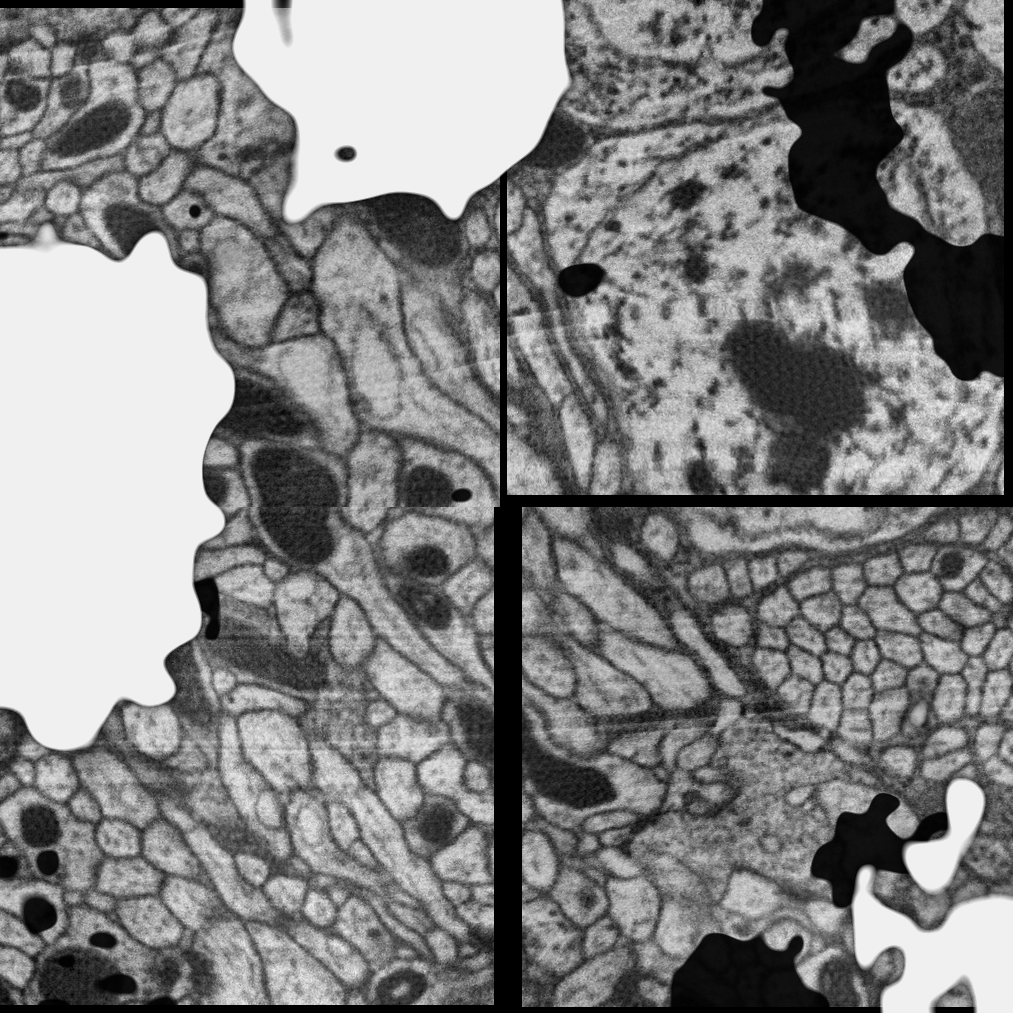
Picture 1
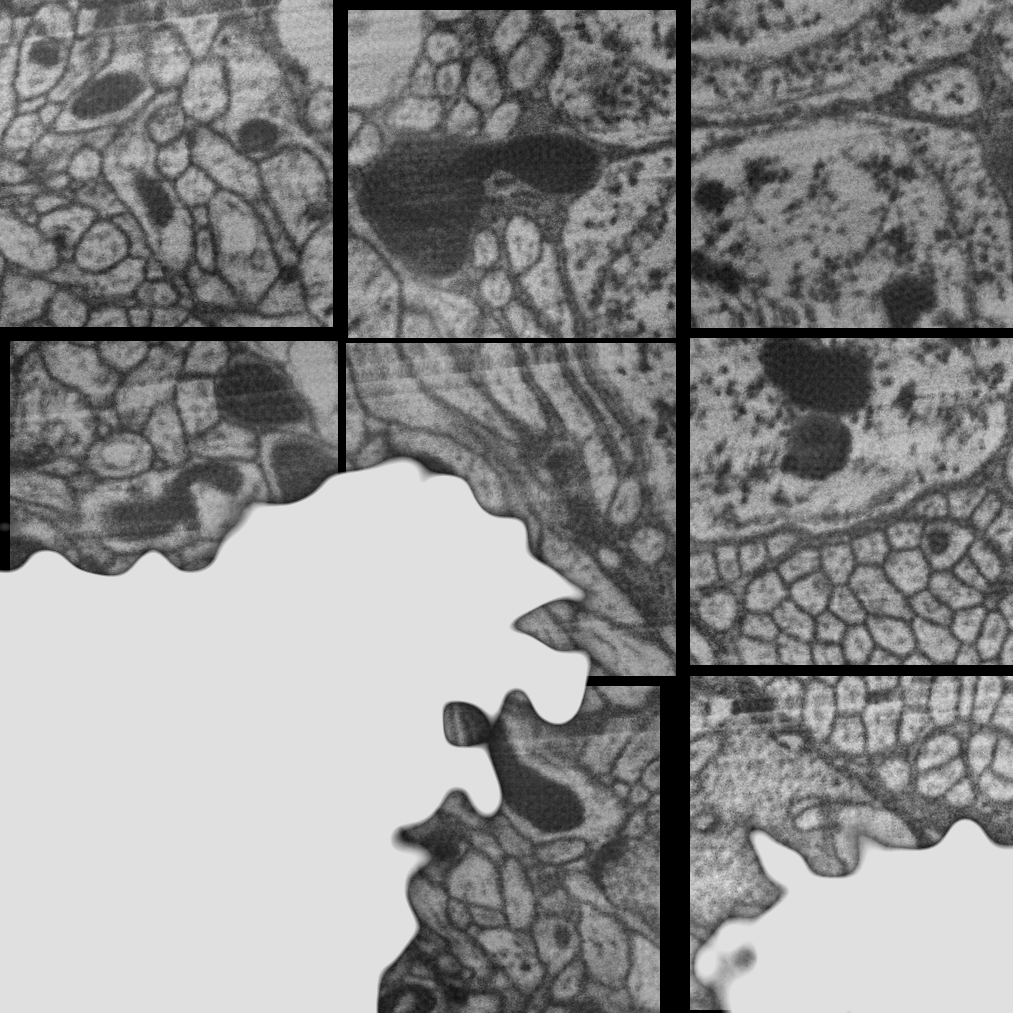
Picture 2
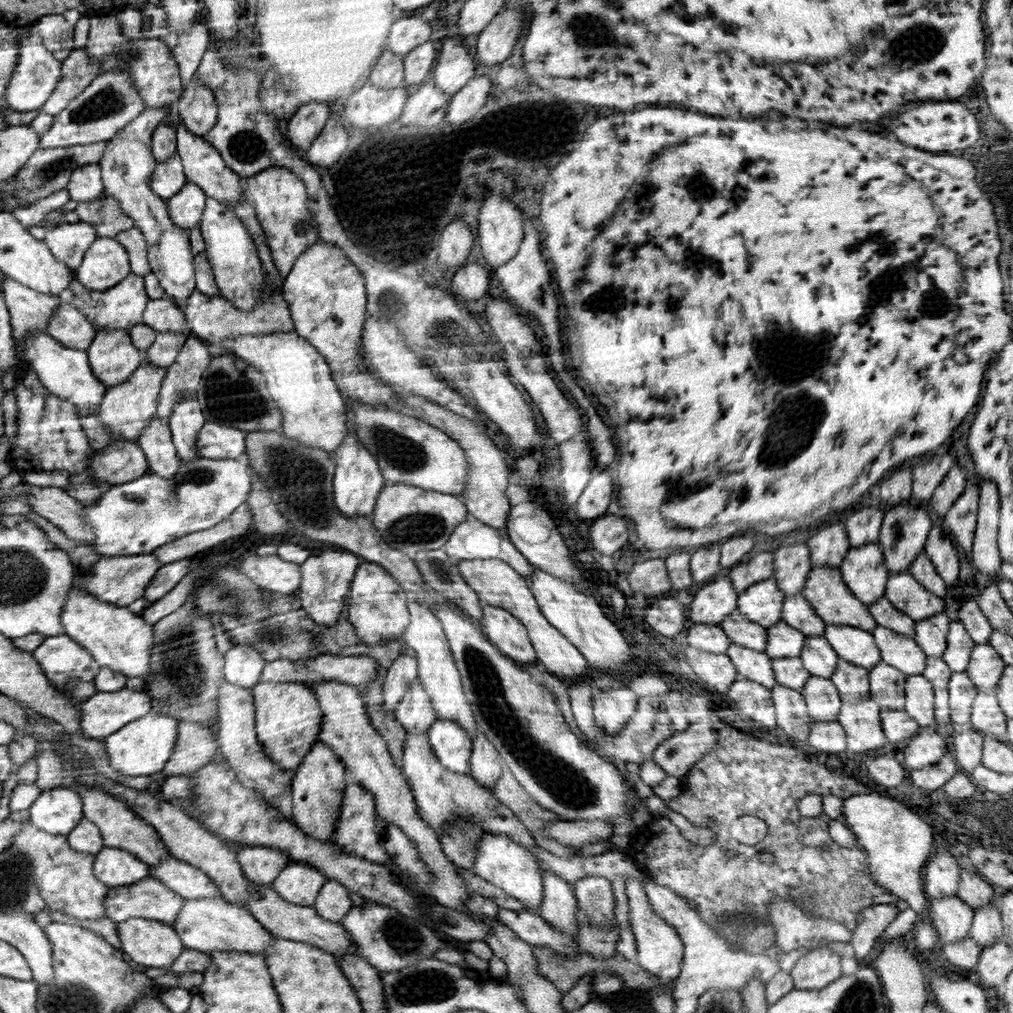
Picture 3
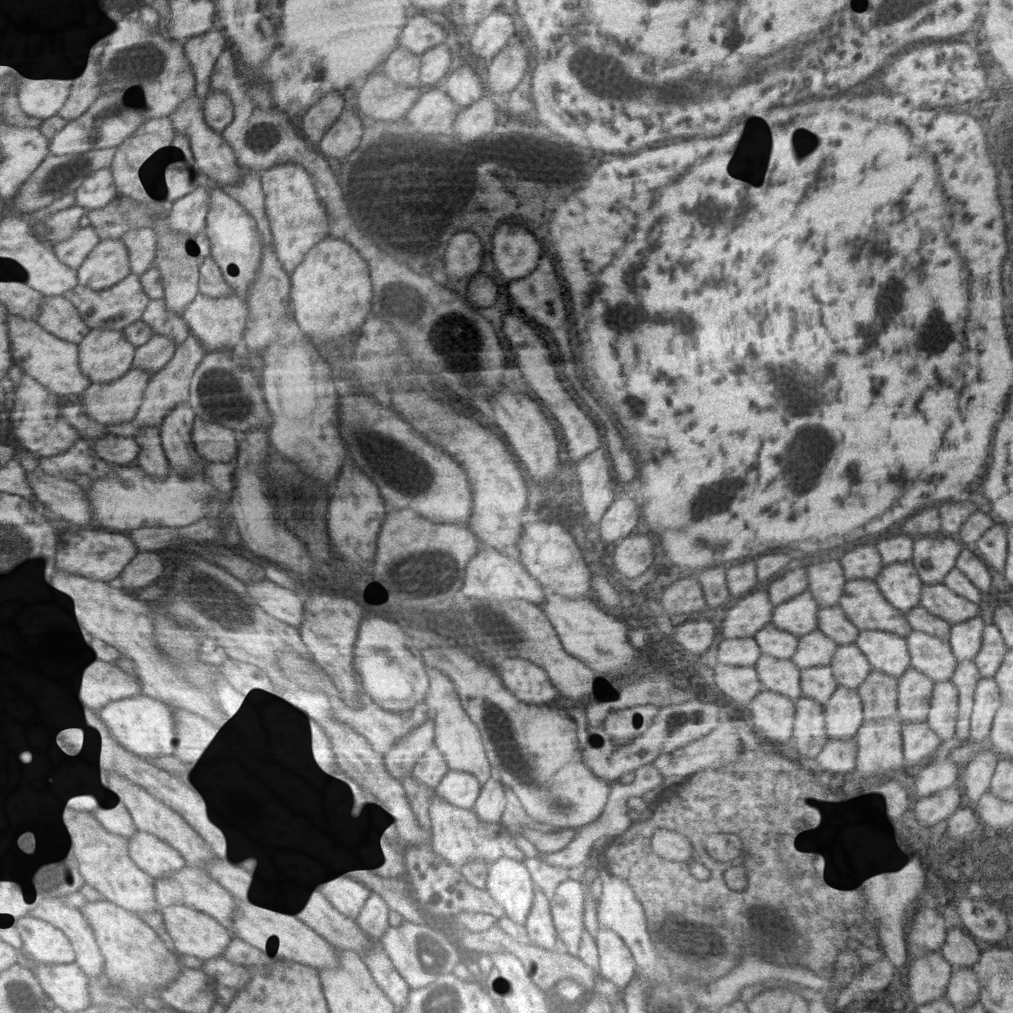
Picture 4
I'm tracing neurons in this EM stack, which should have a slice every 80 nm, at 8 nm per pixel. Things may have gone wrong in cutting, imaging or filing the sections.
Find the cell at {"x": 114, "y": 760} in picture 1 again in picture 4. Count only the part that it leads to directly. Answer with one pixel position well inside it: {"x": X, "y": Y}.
{"x": 150, "y": 815}

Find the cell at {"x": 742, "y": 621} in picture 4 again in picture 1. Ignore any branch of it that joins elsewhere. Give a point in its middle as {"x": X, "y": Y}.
{"x": 780, "y": 608}

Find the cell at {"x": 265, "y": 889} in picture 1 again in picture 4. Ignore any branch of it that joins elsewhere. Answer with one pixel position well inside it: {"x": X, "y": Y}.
{"x": 348, "y": 896}

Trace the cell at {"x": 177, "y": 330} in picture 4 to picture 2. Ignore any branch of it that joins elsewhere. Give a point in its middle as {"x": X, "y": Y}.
{"x": 162, "y": 293}

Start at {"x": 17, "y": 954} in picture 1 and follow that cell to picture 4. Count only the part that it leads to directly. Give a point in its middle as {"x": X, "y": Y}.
{"x": 67, "y": 984}

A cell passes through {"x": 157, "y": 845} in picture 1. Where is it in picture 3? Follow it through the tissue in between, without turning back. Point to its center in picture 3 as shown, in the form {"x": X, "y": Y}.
{"x": 183, "y": 878}

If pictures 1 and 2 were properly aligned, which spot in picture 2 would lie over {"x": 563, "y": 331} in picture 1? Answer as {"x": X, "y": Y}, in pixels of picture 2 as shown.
{"x": 586, "y": 364}

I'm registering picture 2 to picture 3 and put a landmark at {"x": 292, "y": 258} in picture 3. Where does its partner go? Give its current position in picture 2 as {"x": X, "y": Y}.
{"x": 305, "y": 240}

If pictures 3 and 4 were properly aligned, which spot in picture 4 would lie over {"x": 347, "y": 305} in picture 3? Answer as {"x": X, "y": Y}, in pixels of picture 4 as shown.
{"x": 353, "y": 299}

